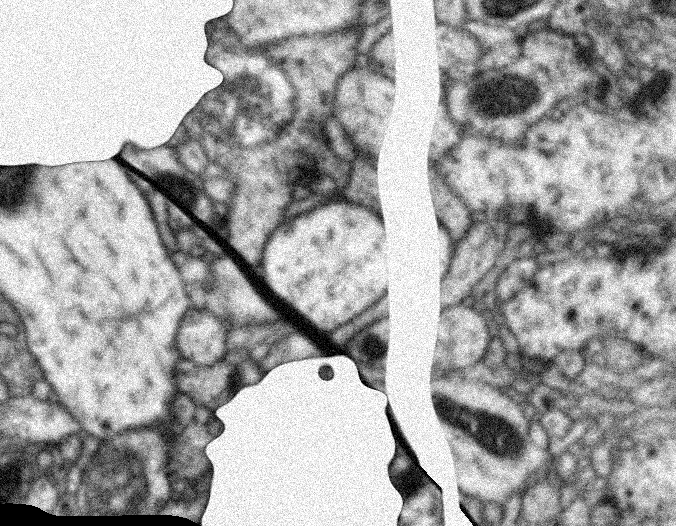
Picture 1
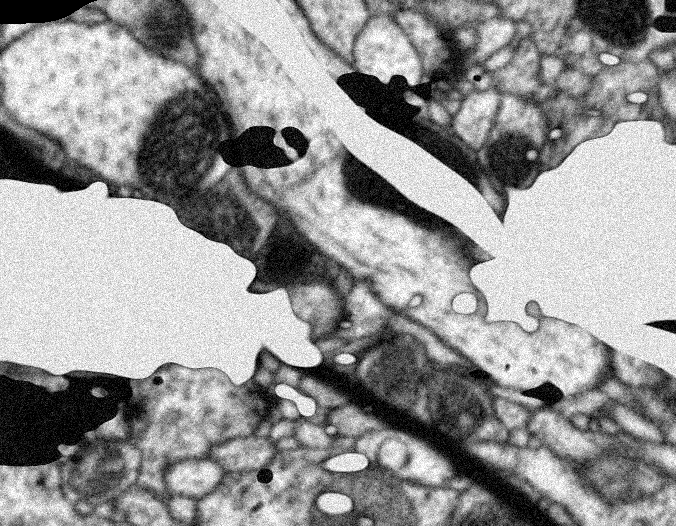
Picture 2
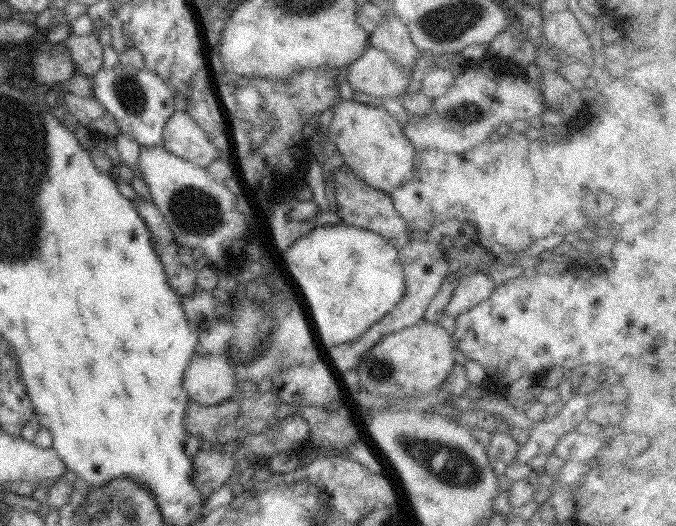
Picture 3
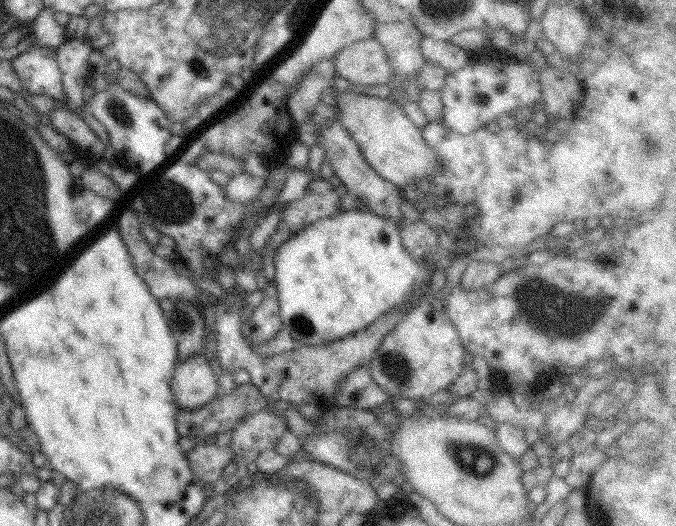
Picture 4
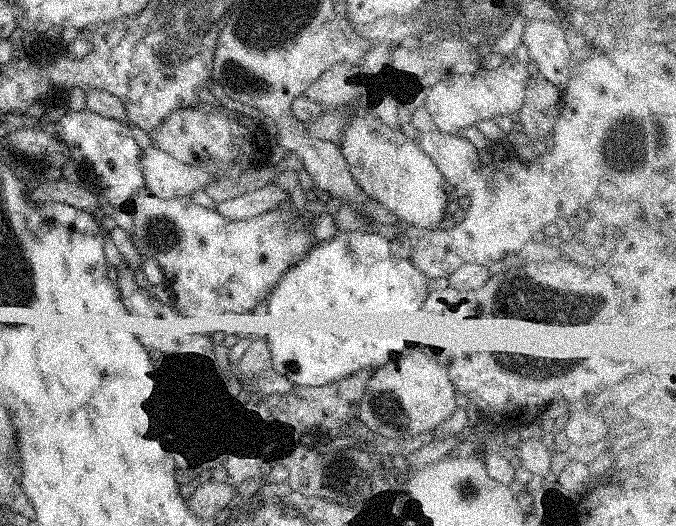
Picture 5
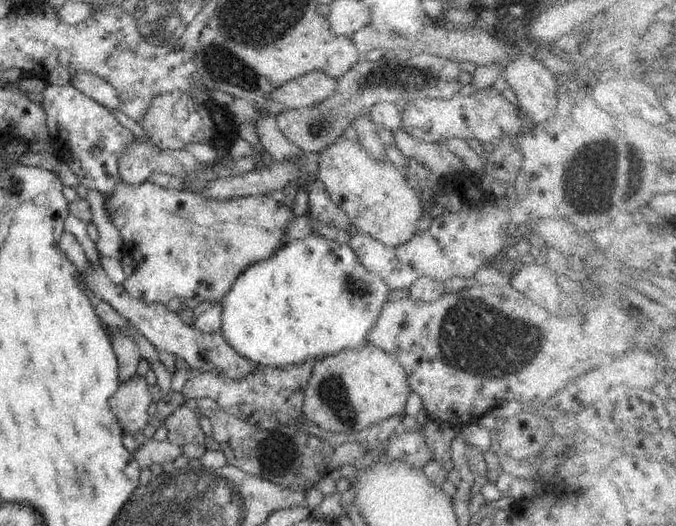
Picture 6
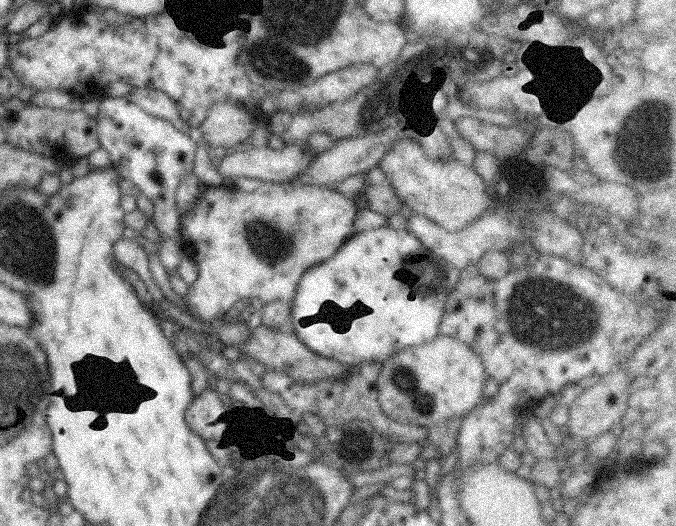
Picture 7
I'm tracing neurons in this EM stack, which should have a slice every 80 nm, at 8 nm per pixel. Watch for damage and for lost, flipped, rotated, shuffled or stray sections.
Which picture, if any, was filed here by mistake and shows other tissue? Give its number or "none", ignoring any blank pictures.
2

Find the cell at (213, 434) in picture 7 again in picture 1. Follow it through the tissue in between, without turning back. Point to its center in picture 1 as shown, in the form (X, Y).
(201, 337)

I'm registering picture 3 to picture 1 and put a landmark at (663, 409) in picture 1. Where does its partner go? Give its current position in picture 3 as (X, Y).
(618, 428)

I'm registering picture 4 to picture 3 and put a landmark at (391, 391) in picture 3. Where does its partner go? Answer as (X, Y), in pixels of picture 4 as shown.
(401, 380)

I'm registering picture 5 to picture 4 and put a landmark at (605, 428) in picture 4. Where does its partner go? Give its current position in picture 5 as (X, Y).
(594, 453)

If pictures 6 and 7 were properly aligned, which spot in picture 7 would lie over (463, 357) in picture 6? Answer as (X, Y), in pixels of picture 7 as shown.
(532, 335)

